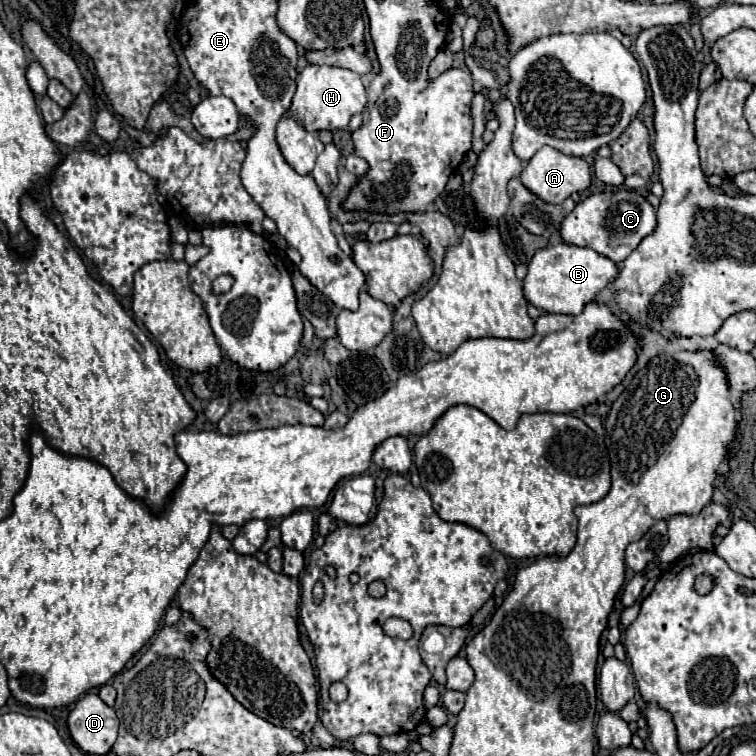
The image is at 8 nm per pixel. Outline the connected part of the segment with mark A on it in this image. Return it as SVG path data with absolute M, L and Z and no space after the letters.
M543 146L523 168L521 174L521 182L535 192L537 196L541 196L543 200L551 202L551 204L561 204L563 200L567 200L573 192L585 192L591 184L591 166L585 158L577 158L577 156L567 156L563 152L559 152L557 148L551 146Z

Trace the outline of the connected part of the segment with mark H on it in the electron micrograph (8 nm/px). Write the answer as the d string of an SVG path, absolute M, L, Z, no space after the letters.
M307 64L297 78L297 90L291 102L291 112L311 132L343 130L347 128L353 114L365 110L365 102L367 102L367 92L359 74L347 68Z

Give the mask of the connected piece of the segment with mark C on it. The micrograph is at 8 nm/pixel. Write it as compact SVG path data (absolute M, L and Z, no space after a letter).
M621 188L613 192L593 194L587 196L583 202L579 202L575 210L567 216L567 220L563 220L561 236L569 244L593 248L601 256L607 256L613 262L621 262L637 248L637 244L645 236L653 234L655 228L657 228L655 208L641 194Z

